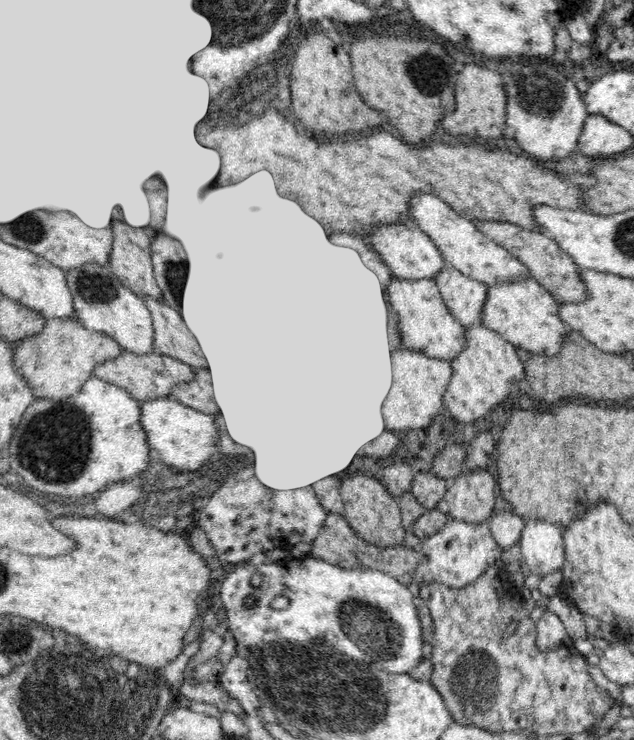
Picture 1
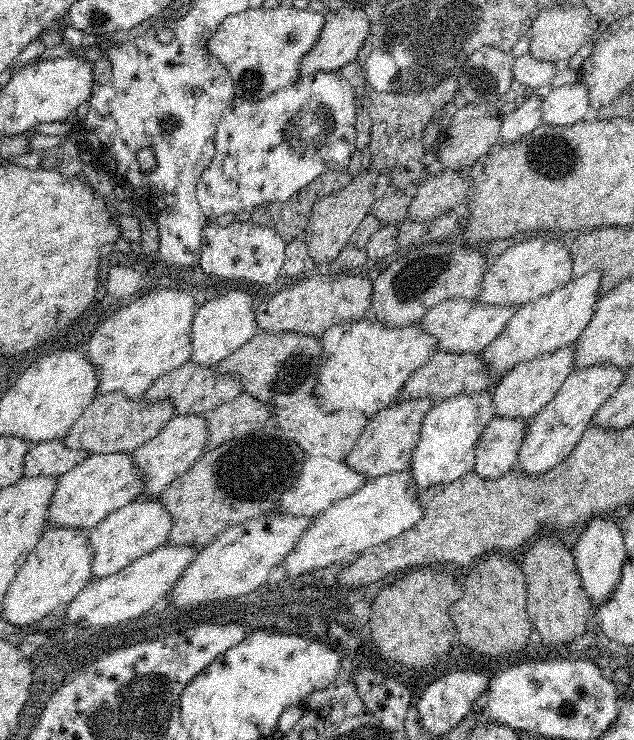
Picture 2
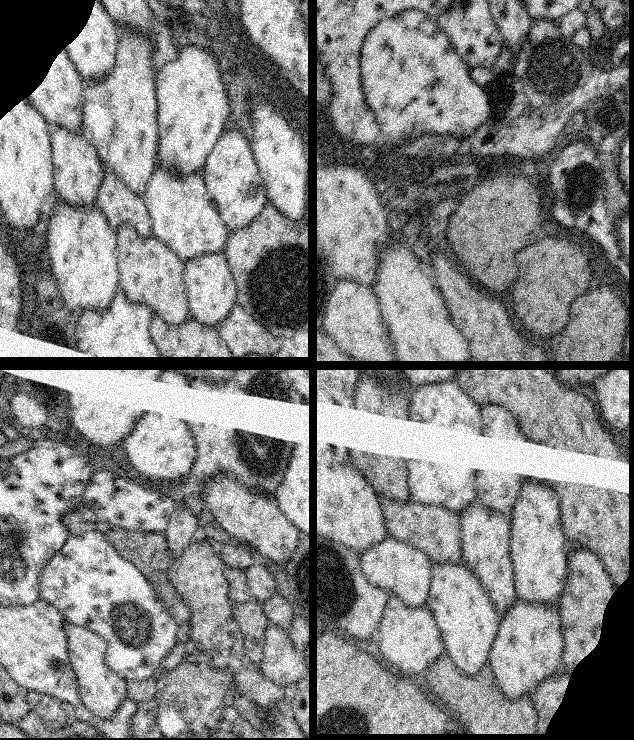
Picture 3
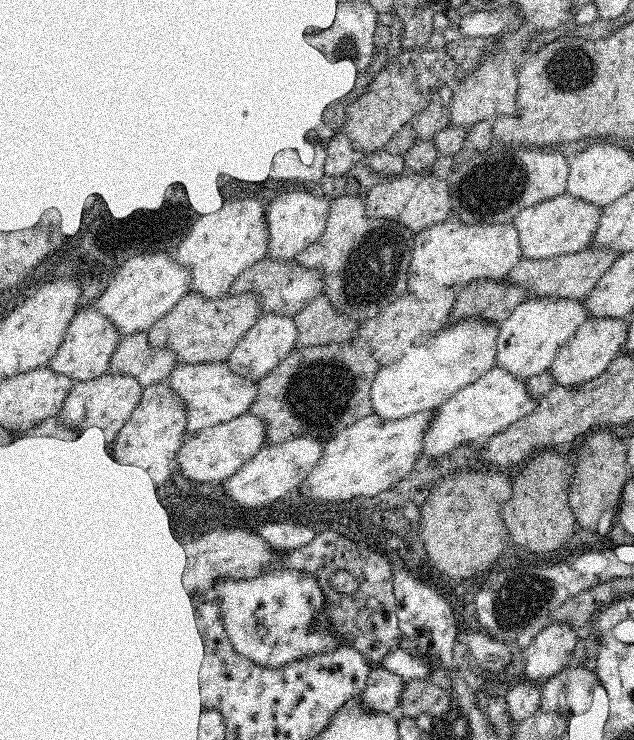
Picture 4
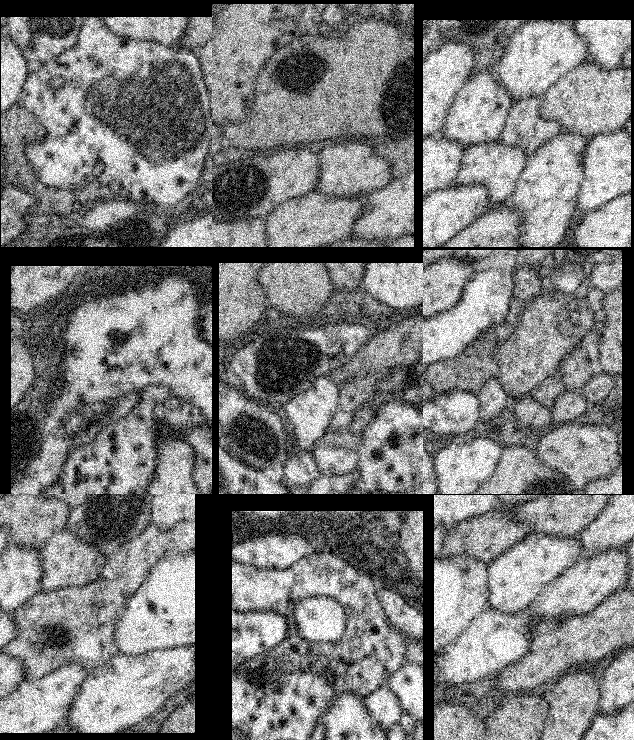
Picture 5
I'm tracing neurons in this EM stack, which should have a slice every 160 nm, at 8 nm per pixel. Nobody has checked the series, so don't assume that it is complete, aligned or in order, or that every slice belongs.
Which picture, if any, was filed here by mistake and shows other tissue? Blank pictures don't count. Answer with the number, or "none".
none

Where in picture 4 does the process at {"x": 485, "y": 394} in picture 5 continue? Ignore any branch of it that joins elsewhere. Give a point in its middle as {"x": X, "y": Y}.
{"x": 339, "y": 158}

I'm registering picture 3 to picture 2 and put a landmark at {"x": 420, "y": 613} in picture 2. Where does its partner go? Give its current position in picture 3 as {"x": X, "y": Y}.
{"x": 503, "y": 216}

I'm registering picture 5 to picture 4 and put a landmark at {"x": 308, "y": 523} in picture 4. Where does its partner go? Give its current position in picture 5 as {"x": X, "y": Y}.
{"x": 287, "y": 554}

